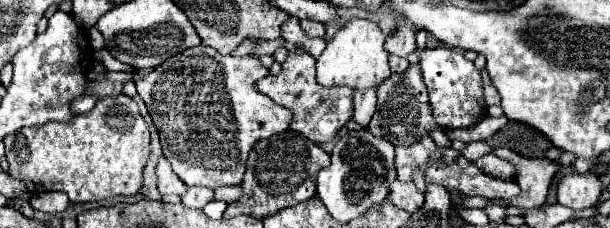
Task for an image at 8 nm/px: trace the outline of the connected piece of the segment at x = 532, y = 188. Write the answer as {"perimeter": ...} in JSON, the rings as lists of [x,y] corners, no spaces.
{"perimeter":[[[495,147],[493,153],[501,159],[507,159],[517,169],[517,185],[521,187],[521,193],[513,199],[507,199],[505,205],[515,205],[521,209],[537,209],[545,205],[547,191],[551,185],[553,175],[557,173],[559,165],[545,158],[529,158],[517,155],[515,151],[507,147]]]}

